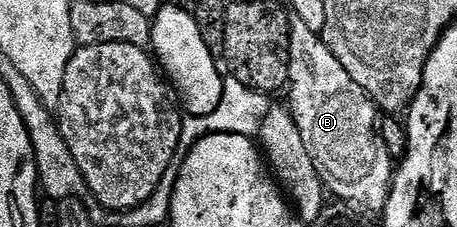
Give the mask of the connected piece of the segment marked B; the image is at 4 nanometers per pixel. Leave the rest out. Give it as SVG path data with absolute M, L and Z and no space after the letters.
M292 20L291 42L291 102L289 108L295 116L297 131L301 131L301 139L305 143L305 151L313 159L313 167L317 167L320 179L324 186L336 193L338 200L350 203L352 206L364 205L367 209L382 211L387 205L387 196L391 193L391 178L393 176L393 161L391 153L387 150L387 141L379 134L375 126L375 113L377 106L371 97L359 84L345 71L343 64L333 55L320 34L314 33L299 20Z

